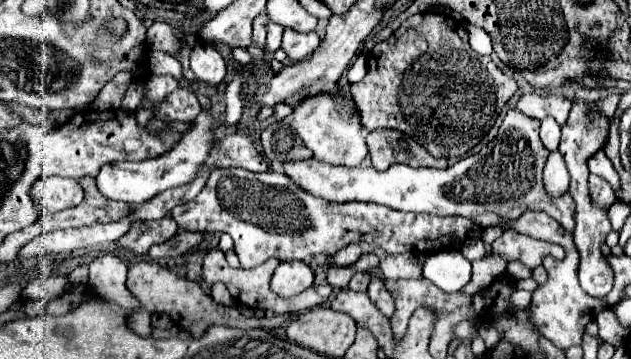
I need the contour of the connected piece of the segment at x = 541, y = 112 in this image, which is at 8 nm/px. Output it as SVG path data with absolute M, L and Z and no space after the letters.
M529 91L523 93L521 99L517 101L517 111L521 111L523 115L543 121L545 117L553 117L559 125L563 125L569 117L569 109L571 109L571 101L553 93L545 93L545 91Z

